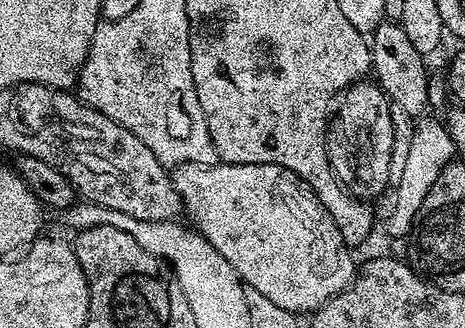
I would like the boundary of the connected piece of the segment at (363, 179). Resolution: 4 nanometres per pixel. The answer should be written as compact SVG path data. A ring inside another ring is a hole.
M372 79L363 80L345 89L340 101L341 109L340 104L336 109L331 124L329 161L337 179L354 196L369 202L372 196L390 187L389 176L393 173L393 108L380 84Z

